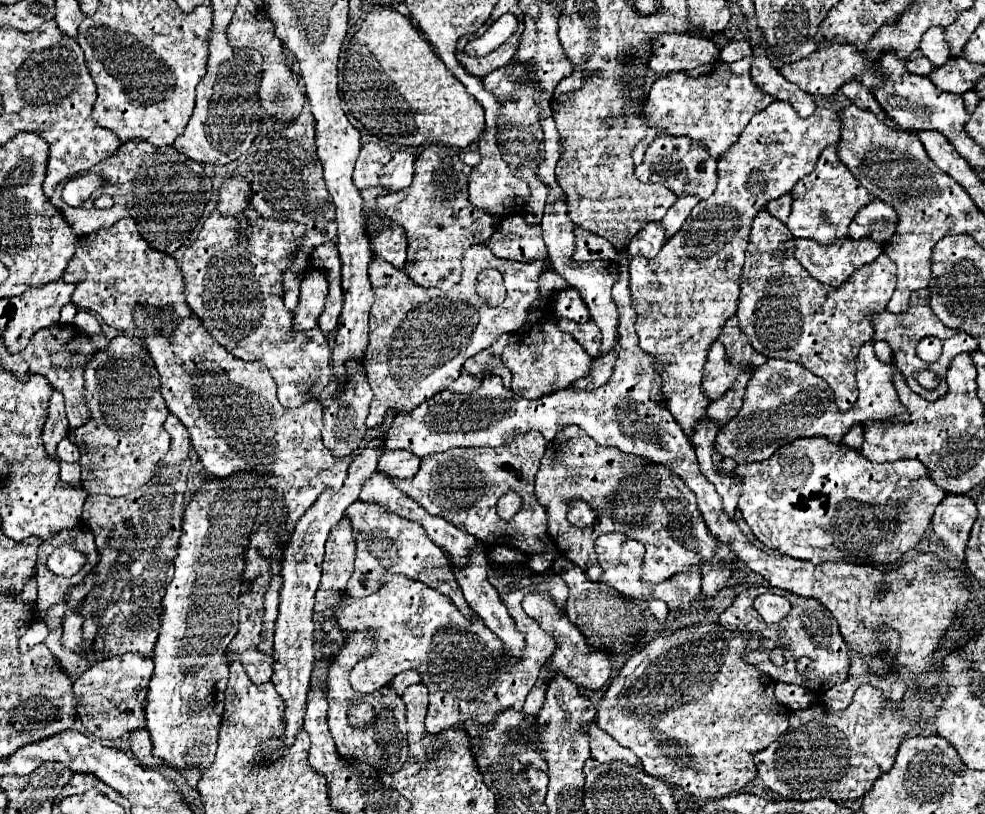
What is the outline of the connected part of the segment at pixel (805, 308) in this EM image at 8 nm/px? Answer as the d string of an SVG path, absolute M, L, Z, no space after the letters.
M764 209L760 211L760 215L754 219L754 225L752 225L740 287L742 291L740 291L736 317L740 321L742 333L748 335L752 347L770 359L776 357L776 359L800 363L802 367L812 371L816 377L822 377L830 385L840 411L852 409L858 397L856 377L854 377L856 355L858 355L858 349L874 335L870 315L884 311L892 297L892 291L896 287L894 261L886 253L882 253L874 263L858 269L840 289L832 289L830 285L824 285L814 277L810 277L810 273L796 261L794 235L788 231L788 227L782 221L778 221Z

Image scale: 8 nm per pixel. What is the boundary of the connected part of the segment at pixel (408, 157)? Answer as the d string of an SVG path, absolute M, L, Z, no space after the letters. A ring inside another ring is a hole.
M396 151L394 157L384 165L380 183L390 191L400 191L412 183L414 177L414 155L406 151Z

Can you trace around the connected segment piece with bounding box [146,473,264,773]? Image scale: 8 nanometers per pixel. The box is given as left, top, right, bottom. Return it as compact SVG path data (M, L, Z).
M256 473L250 475L232 475L228 479L216 479L216 477L206 477L202 481L202 489L192 497L190 505L186 507L184 513L184 521L182 521L182 537L180 537L180 545L178 545L178 555L174 559L174 579L172 583L166 587L166 595L162 599L162 617L160 617L160 635L154 647L154 675L150 679L150 691L146 697L146 721L148 721L148 733L152 739L152 755L160 757L168 767L172 769L190 769L196 767L200 769L200 773L204 773L214 759L216 753L216 741L218 741L218 729L220 729L220 719L222 719L222 711L224 711L224 689L228 683L228 665L224 663L224 651L228 647L228 643L234 639L236 631L238 631L238 597L240 597L240 583L242 583L242 573L244 573L244 555L246 555L246 547L250 543L252 537L252 525L256 519L256 509L258 509L258 501L262 499L264 493L264 479Z

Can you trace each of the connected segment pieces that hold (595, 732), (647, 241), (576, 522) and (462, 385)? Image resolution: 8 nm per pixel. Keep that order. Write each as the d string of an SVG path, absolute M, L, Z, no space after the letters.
M590 723L586 727L588 735L590 735L590 749L592 749L592 757L598 763L612 763L612 761L624 761L630 767L642 767L640 759L626 747L618 745L608 733L604 733L598 725Z
M648 223L642 231L638 231L630 245L628 245L628 253L630 255L642 255L642 257L656 257L658 251L662 249L666 237L664 237L664 227L662 223Z
M570 499L566 501L568 503L568 521L570 525L582 529L582 527L588 527L592 523L596 523L598 519L598 513L592 511L592 507L588 503L584 503L582 499Z
M462 369L460 377L448 389L454 393L472 393L472 391L476 391L476 387L480 387L480 379L472 377L466 369Z

